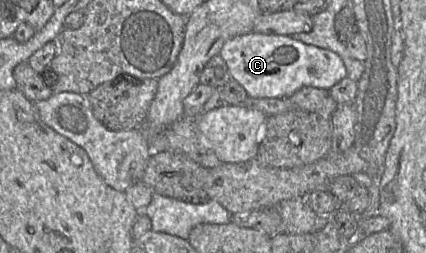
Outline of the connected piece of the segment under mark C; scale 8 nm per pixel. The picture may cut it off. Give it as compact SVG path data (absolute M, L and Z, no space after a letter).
M251 32L228 40L219 55L225 61L230 78L236 80L252 99L288 98L303 87L330 90L346 77L346 69L341 58L333 51L306 45L290 36L265 35Z

